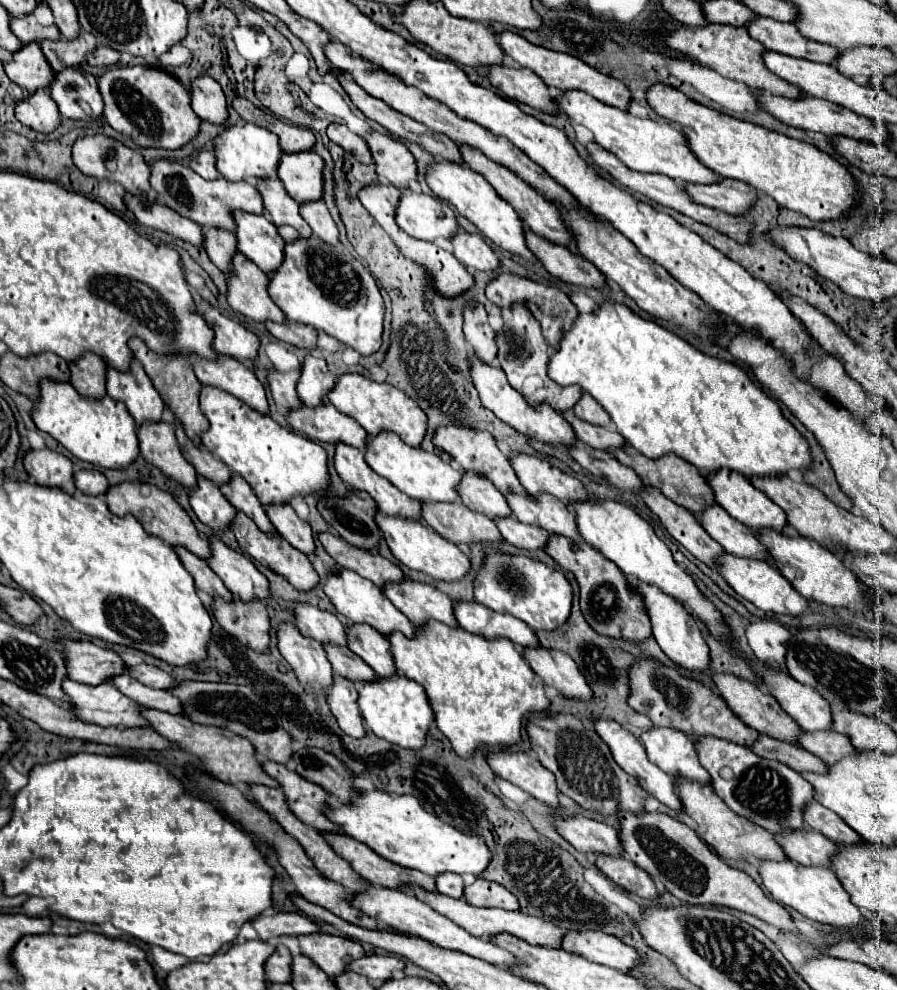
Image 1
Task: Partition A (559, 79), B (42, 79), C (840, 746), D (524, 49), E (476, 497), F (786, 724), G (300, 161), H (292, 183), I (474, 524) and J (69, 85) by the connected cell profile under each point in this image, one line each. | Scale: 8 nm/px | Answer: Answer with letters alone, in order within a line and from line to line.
A D
B
C
E
F
G H
I
J

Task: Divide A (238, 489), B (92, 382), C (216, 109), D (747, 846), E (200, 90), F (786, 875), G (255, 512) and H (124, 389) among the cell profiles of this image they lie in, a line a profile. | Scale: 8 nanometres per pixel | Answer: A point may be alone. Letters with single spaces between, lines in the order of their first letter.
A G
B
C E
D
F
H

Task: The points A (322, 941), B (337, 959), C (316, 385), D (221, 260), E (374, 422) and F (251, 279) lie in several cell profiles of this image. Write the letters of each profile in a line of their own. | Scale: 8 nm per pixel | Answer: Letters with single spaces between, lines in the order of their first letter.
A B
C
D
E
F

